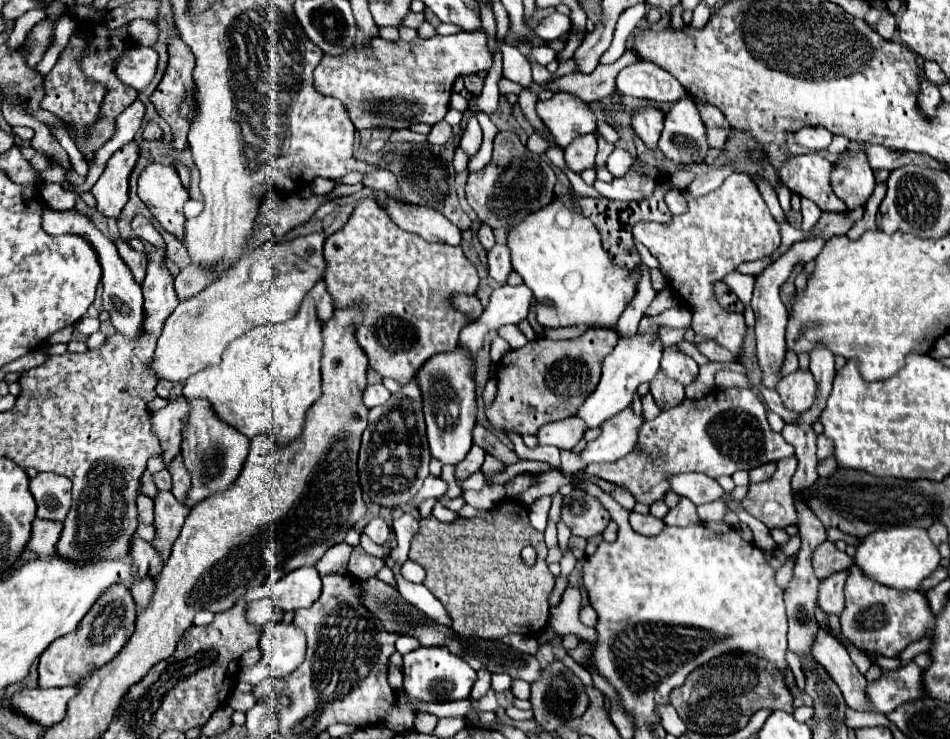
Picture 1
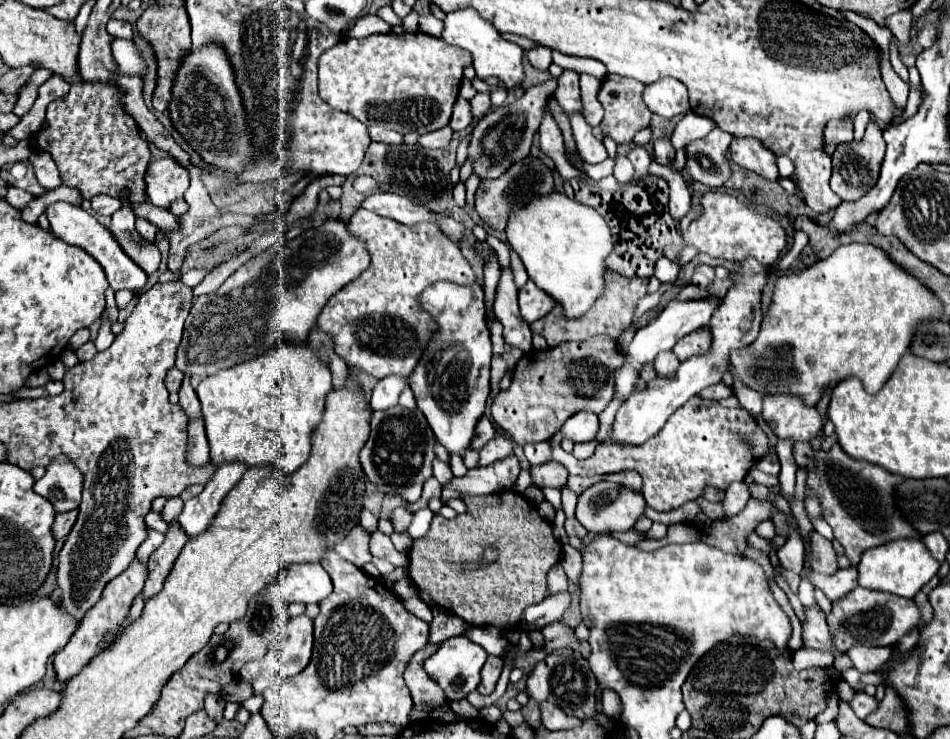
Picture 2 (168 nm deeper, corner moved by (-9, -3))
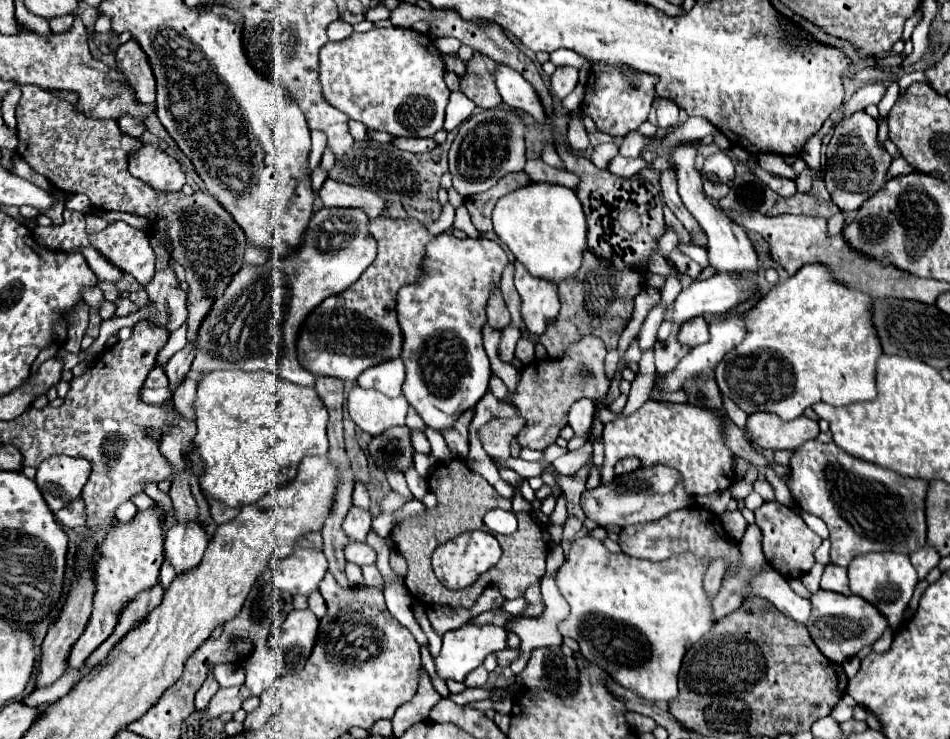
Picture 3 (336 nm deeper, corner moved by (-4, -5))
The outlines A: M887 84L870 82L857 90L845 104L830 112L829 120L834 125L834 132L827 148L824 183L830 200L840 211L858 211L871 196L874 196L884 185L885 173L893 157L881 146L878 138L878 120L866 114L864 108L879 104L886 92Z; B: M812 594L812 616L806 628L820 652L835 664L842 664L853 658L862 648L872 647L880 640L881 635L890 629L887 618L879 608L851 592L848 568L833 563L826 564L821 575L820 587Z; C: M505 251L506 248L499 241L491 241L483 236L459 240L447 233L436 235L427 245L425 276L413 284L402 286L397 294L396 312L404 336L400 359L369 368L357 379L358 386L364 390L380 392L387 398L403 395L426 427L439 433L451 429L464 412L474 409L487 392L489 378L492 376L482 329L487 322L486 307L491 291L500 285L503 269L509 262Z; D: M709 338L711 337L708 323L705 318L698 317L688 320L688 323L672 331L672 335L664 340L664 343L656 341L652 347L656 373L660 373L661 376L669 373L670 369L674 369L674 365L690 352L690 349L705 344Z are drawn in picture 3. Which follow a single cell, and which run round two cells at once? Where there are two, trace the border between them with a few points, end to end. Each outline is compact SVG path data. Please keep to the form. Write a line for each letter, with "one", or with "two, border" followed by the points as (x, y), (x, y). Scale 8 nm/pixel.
A: two, border (862, 111), (855, 111), (834, 127)
B: two, border (819, 588), (838, 593), (852, 593)
C: two, border (400, 359), (405, 370), (401, 386), (402, 394)
D: two, border (677, 330), (677, 340), (689, 349)

